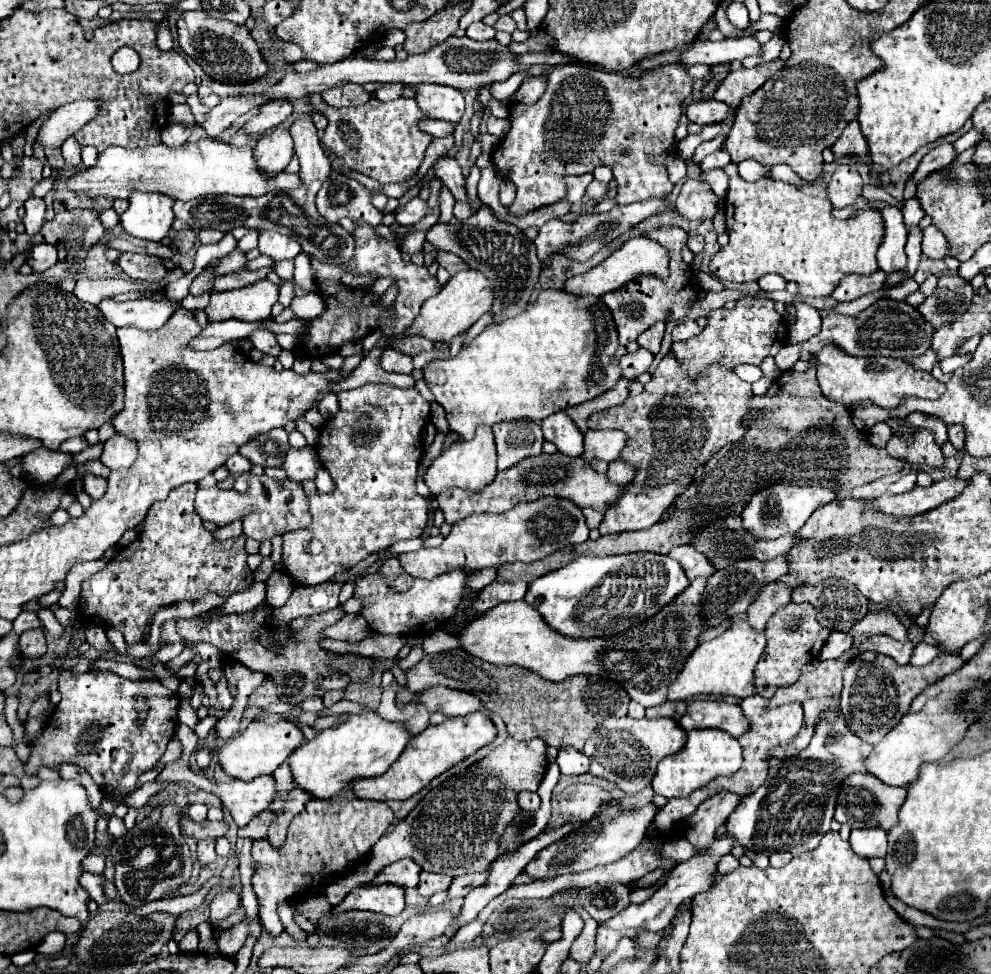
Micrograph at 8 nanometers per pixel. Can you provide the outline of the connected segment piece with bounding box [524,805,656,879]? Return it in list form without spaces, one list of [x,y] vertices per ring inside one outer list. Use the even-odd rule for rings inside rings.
[[[608,805],[602,813],[598,813],[592,819],[592,823],[584,823],[584,827],[580,827],[578,831],[570,833],[568,837],[552,843],[542,853],[538,853],[524,867],[524,871],[532,879],[554,879],[558,875],[578,873],[578,871],[592,869],[596,865],[606,865],[606,863],[618,861],[624,855],[632,853],[646,839],[646,827],[652,823],[654,815],[656,815],[654,805],[648,805],[648,807],[638,809],[638,811],[630,811],[630,813],[622,813],[620,807]]]

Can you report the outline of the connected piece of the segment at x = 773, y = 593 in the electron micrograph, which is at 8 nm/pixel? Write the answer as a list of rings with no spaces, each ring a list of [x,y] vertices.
[[[782,583],[764,585],[764,589],[758,593],[756,601],[748,607],[746,619],[748,619],[750,627],[762,631],[762,629],[766,627],[768,619],[770,619],[780,607],[788,605],[790,593],[792,593],[792,589],[790,589],[788,585],[782,585]]]

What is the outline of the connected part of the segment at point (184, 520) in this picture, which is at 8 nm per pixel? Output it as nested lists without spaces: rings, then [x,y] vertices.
[[[184,483],[172,489],[164,501],[156,501],[148,509],[138,539],[110,559],[100,573],[82,583],[80,611],[118,629],[128,645],[148,639],[148,627],[162,607],[182,601],[196,603],[206,593],[228,597],[254,583],[252,571],[246,563],[246,537],[240,535],[236,539],[216,541],[214,535],[202,527],[202,519],[196,515],[194,500],[197,489],[195,483]]]

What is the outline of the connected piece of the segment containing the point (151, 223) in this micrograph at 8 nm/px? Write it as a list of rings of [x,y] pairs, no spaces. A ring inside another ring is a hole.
[[[132,193],[130,207],[120,215],[124,231],[146,241],[162,241],[174,221],[174,199],[160,193]]]

